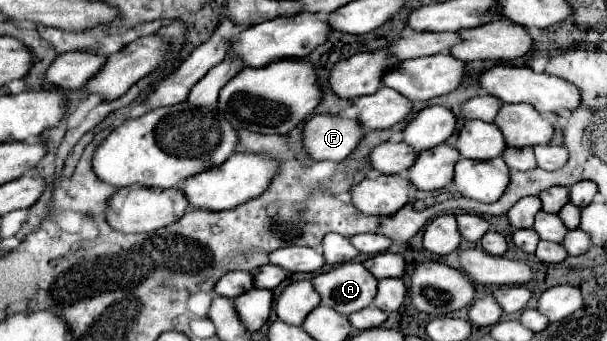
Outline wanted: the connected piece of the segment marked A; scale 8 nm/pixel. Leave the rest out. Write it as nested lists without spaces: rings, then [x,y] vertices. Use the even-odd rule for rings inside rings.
[[[359,262],[339,264],[339,266],[331,268],[329,272],[317,274],[313,278],[313,286],[321,294],[321,306],[329,306],[345,316],[371,306],[375,300],[375,294],[377,294],[377,278],[373,278],[373,274],[369,274],[367,268]]]

